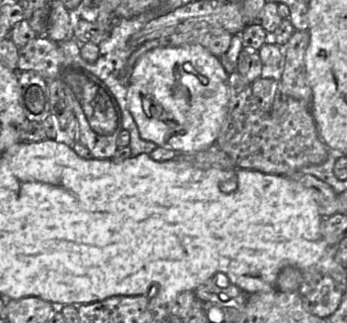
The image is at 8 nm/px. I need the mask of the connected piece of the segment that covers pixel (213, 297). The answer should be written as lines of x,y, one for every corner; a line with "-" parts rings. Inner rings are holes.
218,273
211,280
205,282
194,290
196,298
205,303
222,304
223,299
230,299
234,302
243,302
245,305
247,293
237,286
229,283
225,275

